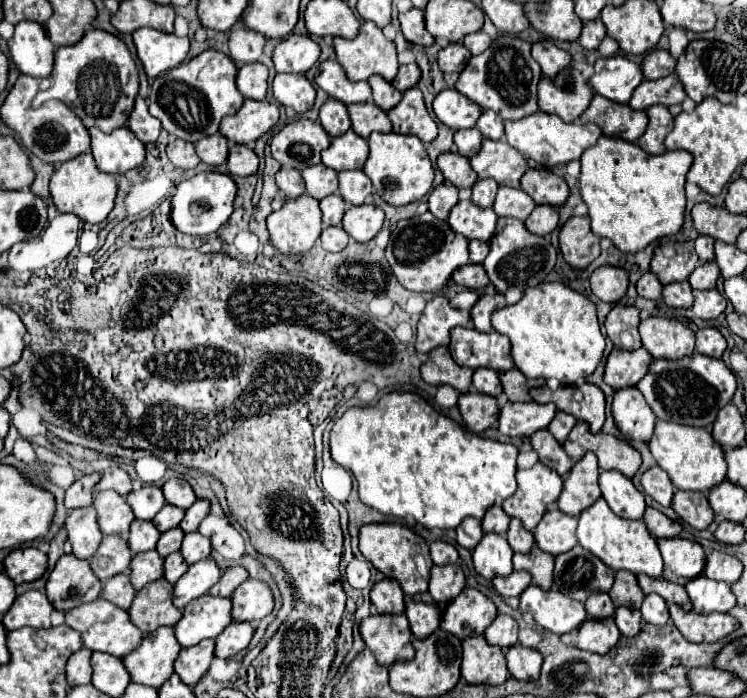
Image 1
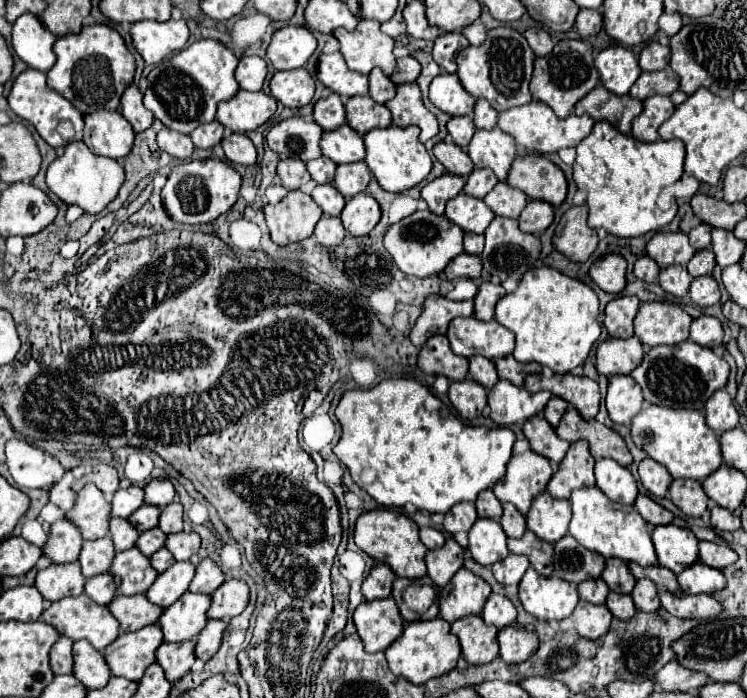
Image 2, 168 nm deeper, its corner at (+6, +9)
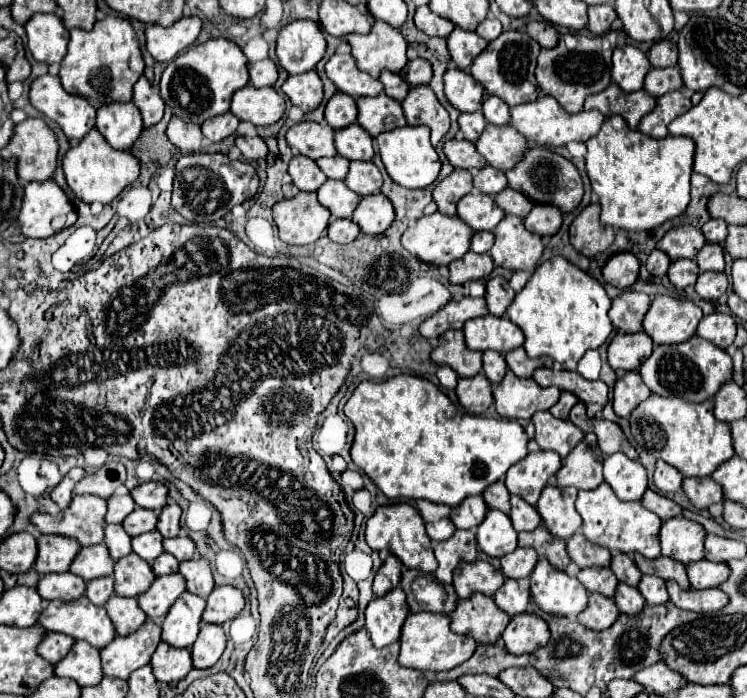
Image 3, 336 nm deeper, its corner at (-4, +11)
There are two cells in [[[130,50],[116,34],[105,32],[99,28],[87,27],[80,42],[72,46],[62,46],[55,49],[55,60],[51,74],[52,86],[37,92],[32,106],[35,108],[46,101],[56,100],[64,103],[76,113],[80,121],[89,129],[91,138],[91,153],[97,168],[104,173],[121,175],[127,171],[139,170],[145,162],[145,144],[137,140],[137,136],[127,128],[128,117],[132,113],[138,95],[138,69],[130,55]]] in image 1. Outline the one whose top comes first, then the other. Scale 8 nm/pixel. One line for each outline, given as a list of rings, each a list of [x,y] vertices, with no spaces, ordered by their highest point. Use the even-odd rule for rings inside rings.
[[[87,27],[80,42],[55,49],[52,86],[37,92],[32,106],[38,108],[49,100],[62,102],[76,113],[86,129],[95,127],[104,133],[127,125],[139,96],[138,69],[130,54],[124,40],[116,34]]]
[[[127,125],[104,133],[99,128],[89,129],[91,153],[97,168],[104,173],[121,175],[139,170],[145,162],[145,144]]]

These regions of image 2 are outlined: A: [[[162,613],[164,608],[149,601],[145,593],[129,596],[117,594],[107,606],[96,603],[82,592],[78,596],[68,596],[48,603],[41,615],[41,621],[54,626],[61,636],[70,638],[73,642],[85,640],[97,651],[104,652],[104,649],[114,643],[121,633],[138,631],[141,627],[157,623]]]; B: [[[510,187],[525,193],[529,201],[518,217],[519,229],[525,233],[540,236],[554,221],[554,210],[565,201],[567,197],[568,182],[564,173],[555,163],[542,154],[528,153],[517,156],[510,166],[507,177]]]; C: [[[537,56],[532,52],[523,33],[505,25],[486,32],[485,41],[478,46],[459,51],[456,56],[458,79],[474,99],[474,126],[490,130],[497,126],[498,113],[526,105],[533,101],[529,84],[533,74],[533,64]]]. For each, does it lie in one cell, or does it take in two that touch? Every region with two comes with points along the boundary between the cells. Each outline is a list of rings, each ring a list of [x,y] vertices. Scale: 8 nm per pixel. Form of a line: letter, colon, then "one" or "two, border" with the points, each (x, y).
A: two, border (108, 606), (109, 611), (119, 623), (119, 630), (121, 632)
B: two, border (529, 200), (546, 200), (554, 207)
C: two, border (476, 100), (484, 98), (498, 112)

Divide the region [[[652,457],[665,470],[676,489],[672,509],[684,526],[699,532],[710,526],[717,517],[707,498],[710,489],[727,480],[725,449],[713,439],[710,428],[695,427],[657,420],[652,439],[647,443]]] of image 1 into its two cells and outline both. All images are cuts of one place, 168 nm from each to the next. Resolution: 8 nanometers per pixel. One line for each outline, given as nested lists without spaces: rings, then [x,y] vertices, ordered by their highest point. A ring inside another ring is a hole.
[[[657,420],[647,445],[657,465],[666,471],[676,490],[709,493],[710,489],[727,480],[726,450],[713,439],[710,428]]]
[[[676,490],[671,506],[680,517],[682,524],[697,532],[704,531],[713,520],[717,519],[710,507],[707,493]]]

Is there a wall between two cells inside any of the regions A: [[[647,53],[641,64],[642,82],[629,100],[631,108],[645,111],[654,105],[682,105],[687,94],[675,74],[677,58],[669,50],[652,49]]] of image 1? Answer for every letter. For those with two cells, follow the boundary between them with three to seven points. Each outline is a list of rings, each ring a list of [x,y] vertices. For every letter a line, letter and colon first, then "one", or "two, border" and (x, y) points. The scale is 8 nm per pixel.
A: two, border (674, 73), (672, 72), (667, 76), (657, 79), (643, 79)

